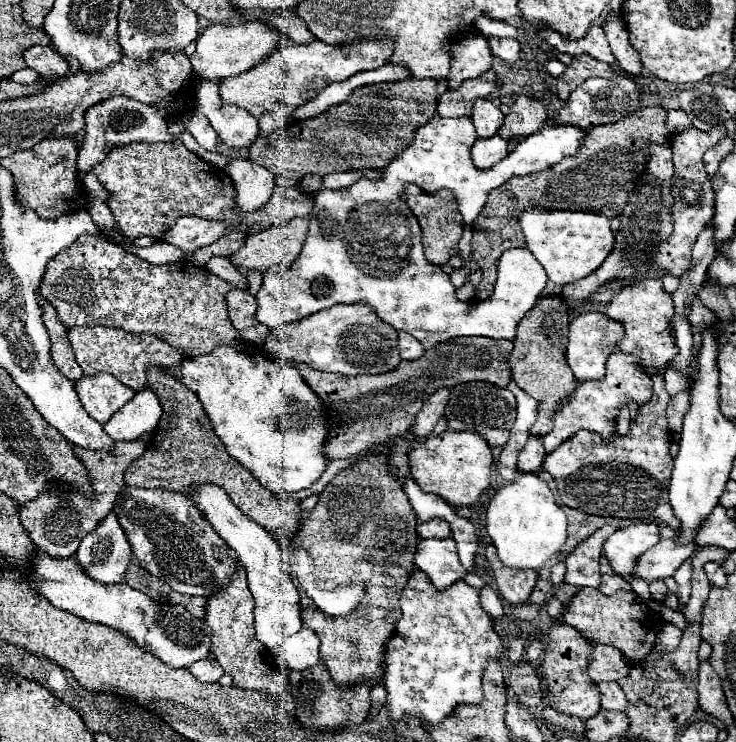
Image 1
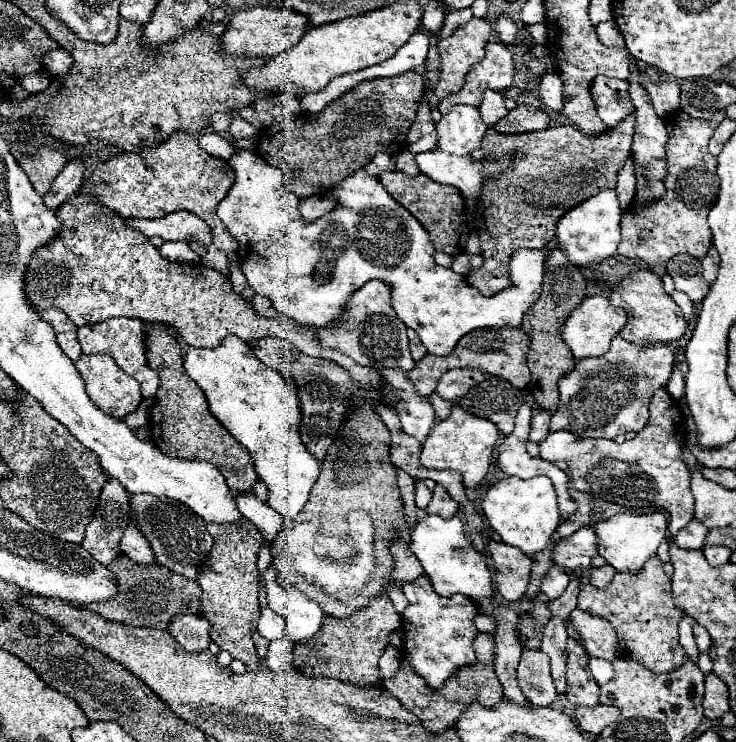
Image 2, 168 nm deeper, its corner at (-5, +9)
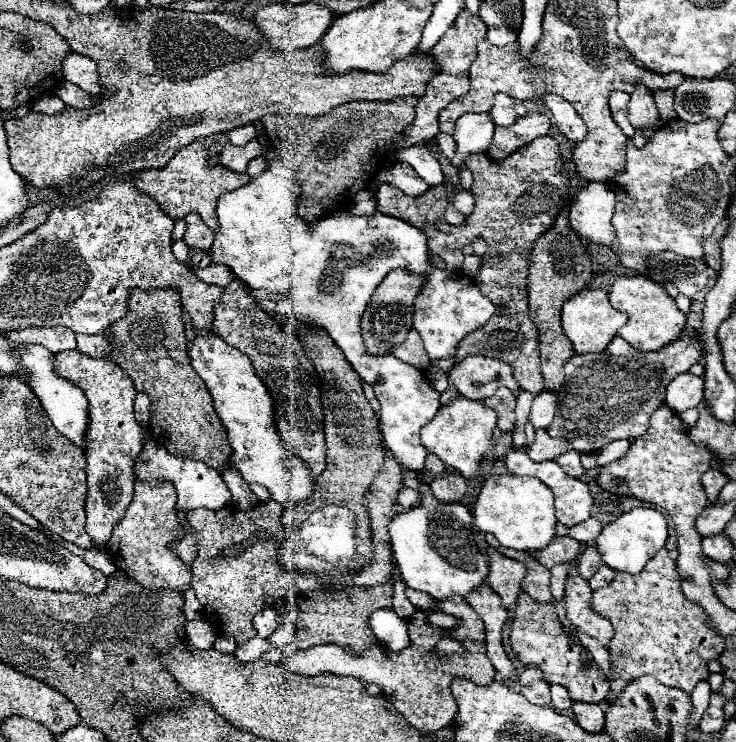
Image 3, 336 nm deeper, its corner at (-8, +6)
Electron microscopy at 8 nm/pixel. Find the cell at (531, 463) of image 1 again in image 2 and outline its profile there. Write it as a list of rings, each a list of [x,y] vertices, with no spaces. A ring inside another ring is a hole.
[[[537,409],[533,413],[531,433],[529,433],[531,441],[539,443],[539,441],[543,441],[543,437],[547,437],[547,433],[549,433],[549,419],[551,419],[551,411],[547,411],[547,409]]]

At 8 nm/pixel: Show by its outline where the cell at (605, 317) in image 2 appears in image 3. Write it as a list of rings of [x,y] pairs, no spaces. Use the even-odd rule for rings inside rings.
[[[582,290],[572,300],[566,300],[562,306],[562,328],[570,338],[576,354],[602,352],[616,336],[616,332],[626,324],[628,316],[614,310],[608,302],[608,294],[604,290]]]

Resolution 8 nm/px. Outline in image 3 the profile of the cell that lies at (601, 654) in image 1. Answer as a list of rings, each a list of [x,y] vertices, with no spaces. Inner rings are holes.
[[[576,566],[570,568],[566,582],[566,616],[576,628],[596,638],[602,646],[608,646],[614,636],[614,628],[606,618],[590,610],[590,594],[592,590],[588,582],[578,576]]]

